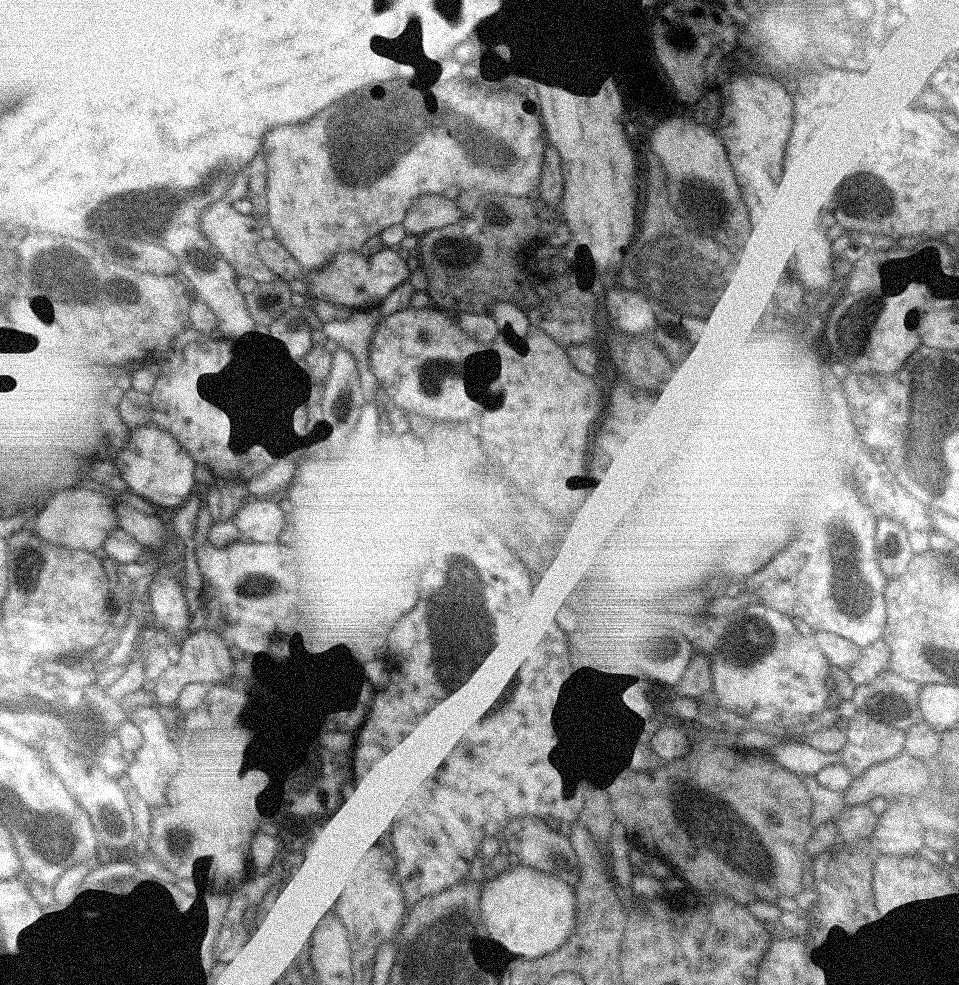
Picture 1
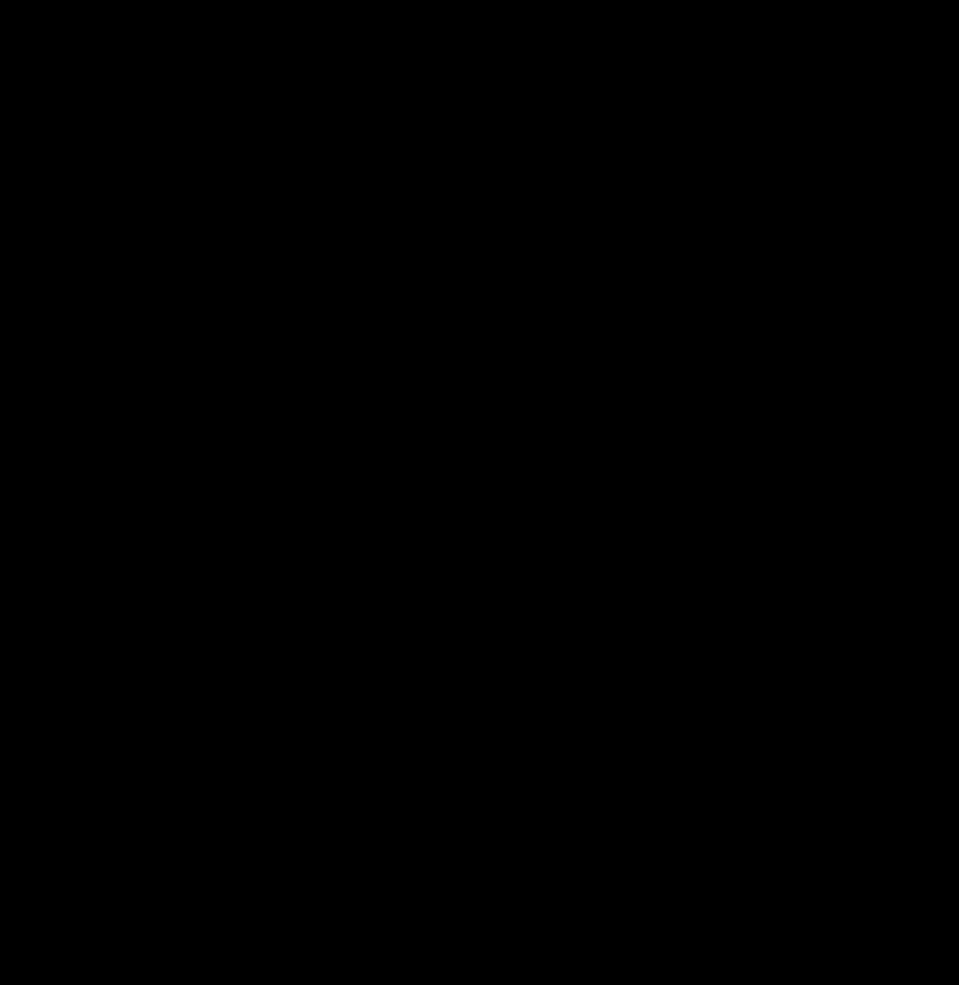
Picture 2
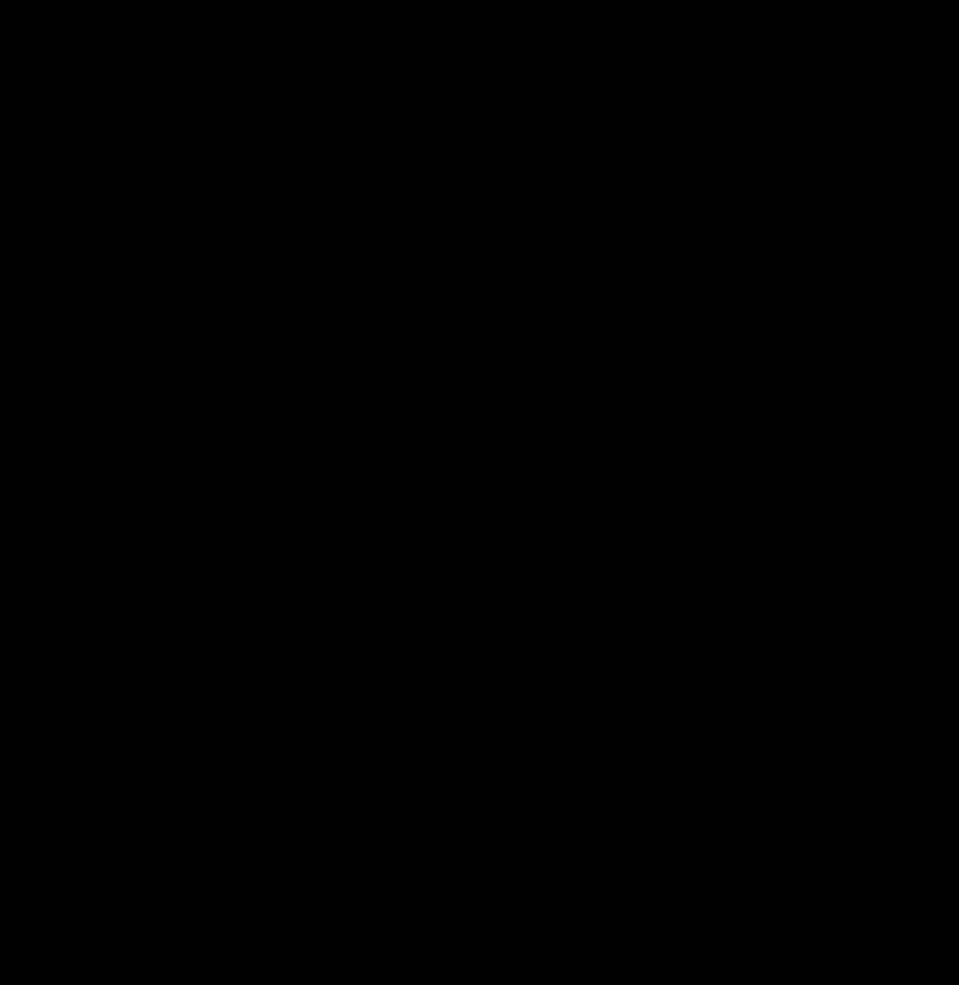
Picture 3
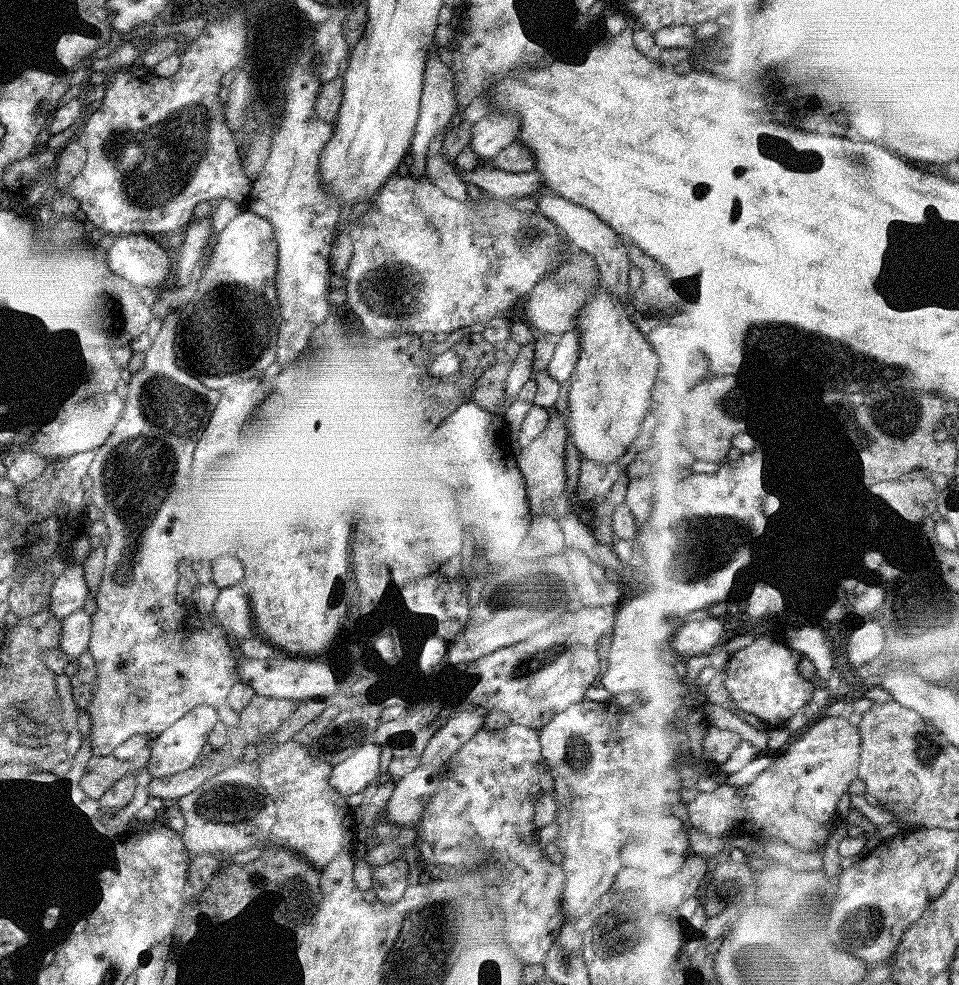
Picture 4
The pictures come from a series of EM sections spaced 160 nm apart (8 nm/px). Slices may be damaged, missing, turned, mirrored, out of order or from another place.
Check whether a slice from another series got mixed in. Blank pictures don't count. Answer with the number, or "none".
none

